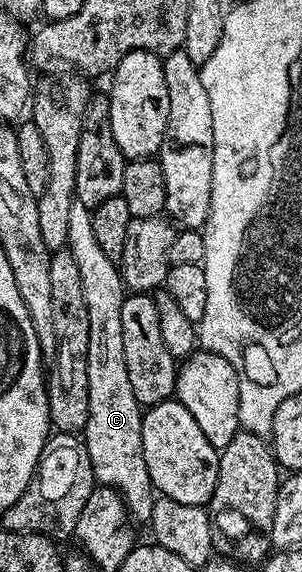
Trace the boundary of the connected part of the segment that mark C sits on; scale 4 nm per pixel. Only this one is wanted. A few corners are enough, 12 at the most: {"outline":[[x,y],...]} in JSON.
{"outline":[[75,201],[66,247],[88,305],[88,421],[95,480],[135,524],[155,492],[144,408],[124,365],[119,264]]}

